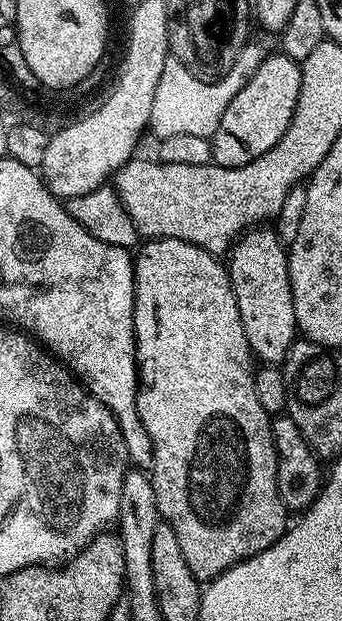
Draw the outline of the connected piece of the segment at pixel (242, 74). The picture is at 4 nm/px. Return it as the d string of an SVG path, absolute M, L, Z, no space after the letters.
M255 39L248 40L241 47L231 70L216 81L203 81L174 55L168 56L157 83L157 95L153 95L150 132L155 132L159 139L169 135L201 135L210 139L217 131L217 123L221 123L221 115L225 115L225 107L233 103L233 95L237 95L237 91L241 91L241 87L253 79L257 67L261 67L267 56L269 49L258 45Z

